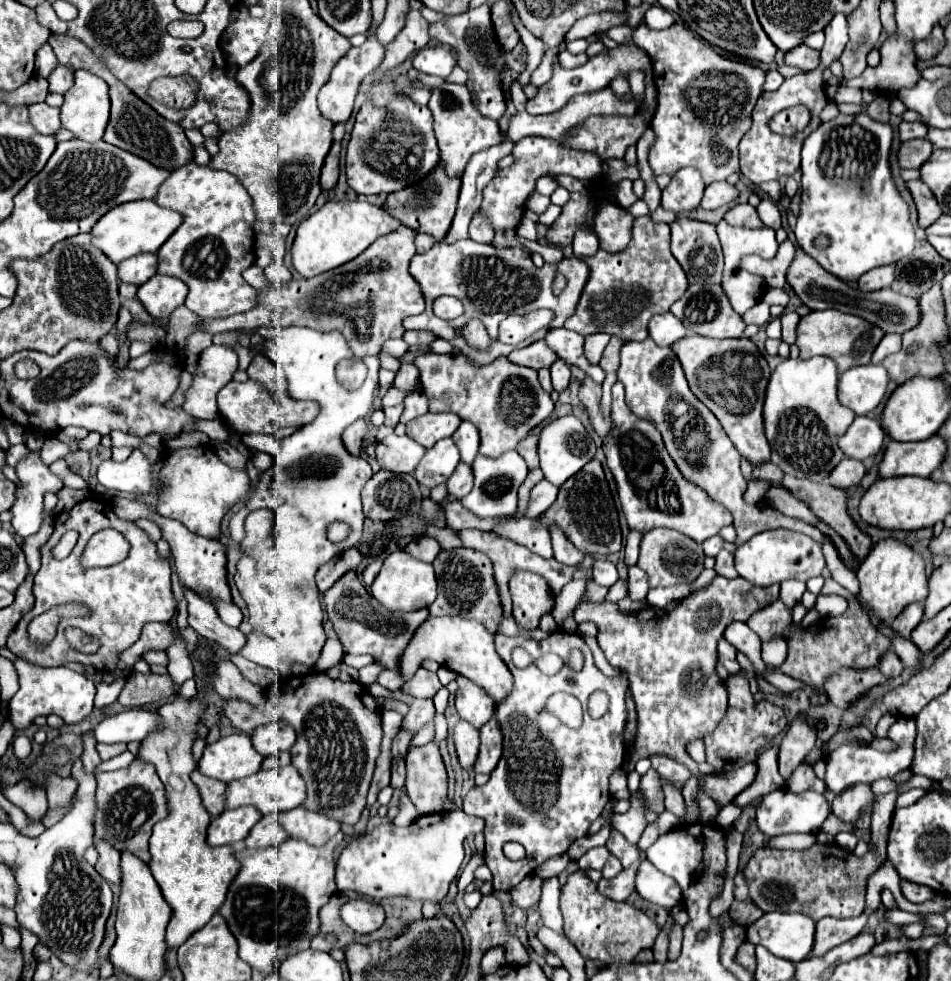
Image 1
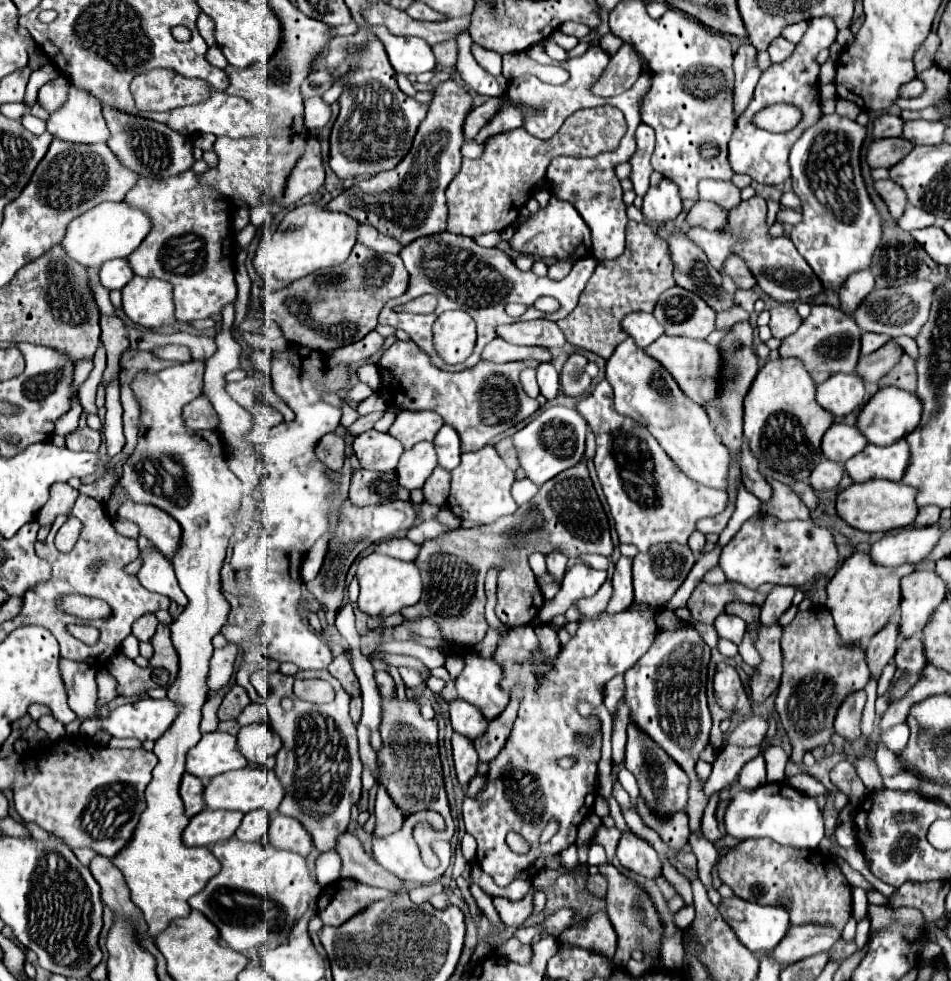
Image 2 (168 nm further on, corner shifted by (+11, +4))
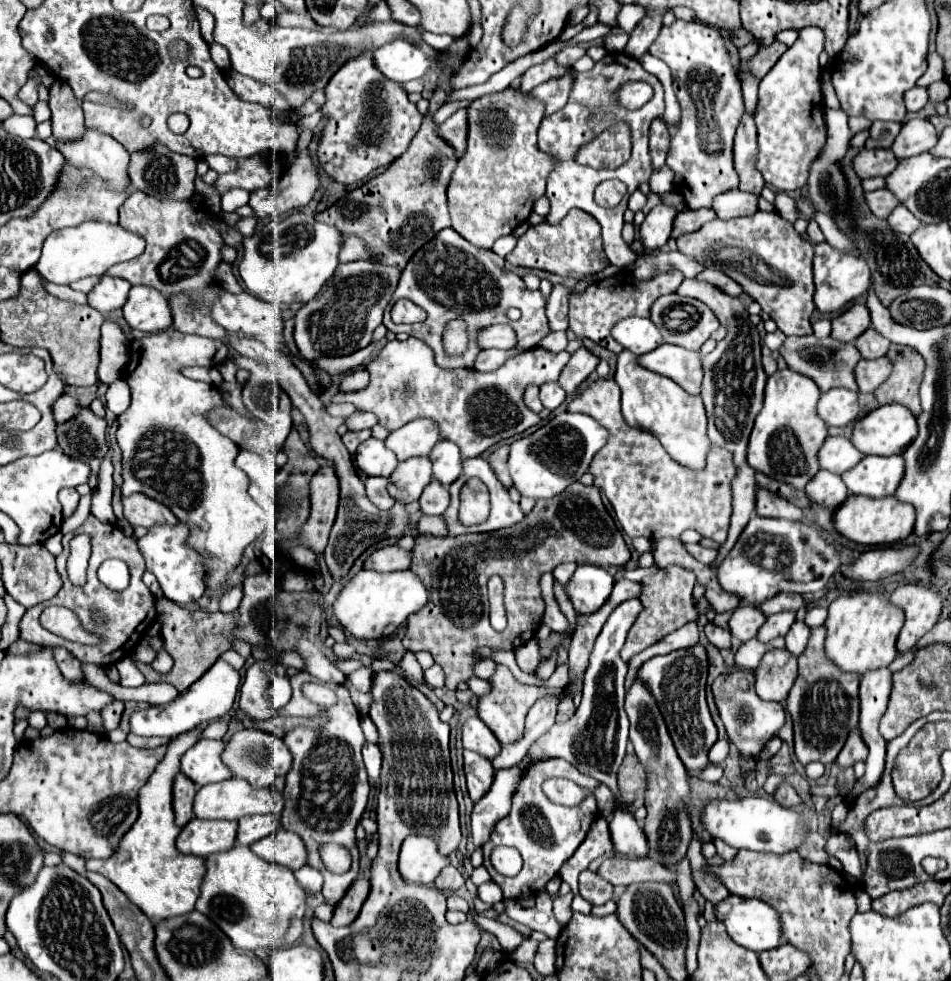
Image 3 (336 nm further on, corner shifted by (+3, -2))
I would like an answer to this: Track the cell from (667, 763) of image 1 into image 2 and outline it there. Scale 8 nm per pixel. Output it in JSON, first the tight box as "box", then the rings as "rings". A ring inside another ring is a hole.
{"box":[625,723,689,819],"rings":[[[629,723],[627,727],[627,759],[625,767],[637,777],[641,797],[647,803],[647,807],[657,815],[659,819],[667,819],[677,811],[683,811],[689,799],[689,777],[687,773],[637,725]]]}

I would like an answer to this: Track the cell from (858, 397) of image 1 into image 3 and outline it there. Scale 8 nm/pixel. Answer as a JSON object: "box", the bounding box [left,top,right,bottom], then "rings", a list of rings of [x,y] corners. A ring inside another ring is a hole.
{"box":[817,387,859,427],"rings":[[[835,387],[821,395],[817,405],[819,417],[827,425],[843,427],[857,419],[859,415],[859,397],[855,391],[849,391],[845,387]]]}

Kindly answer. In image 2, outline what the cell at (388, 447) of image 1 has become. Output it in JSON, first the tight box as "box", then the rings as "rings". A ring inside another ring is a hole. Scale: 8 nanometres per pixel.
{"box":[353,429,403,471],"rings":[[[375,429],[357,435],[353,449],[361,467],[373,471],[393,471],[403,453],[403,445],[399,441],[389,437],[389,433],[379,433]]]}

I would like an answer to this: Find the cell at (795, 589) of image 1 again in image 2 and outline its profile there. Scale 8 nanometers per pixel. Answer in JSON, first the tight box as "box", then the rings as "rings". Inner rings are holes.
{"box":[759,585,795,625],"rings":[[[777,585],[769,593],[767,601],[761,607],[761,615],[759,615],[761,625],[773,625],[773,623],[777,623],[779,617],[789,609],[789,605],[793,601],[793,595],[795,595],[793,587],[779,587]]]}

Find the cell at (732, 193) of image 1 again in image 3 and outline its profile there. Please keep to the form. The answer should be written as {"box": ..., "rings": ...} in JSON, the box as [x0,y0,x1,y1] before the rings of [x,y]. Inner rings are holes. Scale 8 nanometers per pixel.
{"box":[713,189,757,219],"rings":[[[739,189],[725,191],[713,199],[713,209],[719,219],[735,219],[743,215],[753,215],[757,211],[757,195],[743,193]]]}

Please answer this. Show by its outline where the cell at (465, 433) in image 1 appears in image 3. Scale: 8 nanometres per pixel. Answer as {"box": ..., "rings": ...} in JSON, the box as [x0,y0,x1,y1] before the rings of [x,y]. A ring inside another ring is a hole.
{"box":[431,441,463,485],"rings":[[[439,441],[431,451],[433,461],[433,477],[443,485],[451,485],[463,471],[463,459],[459,447],[451,441]]]}

